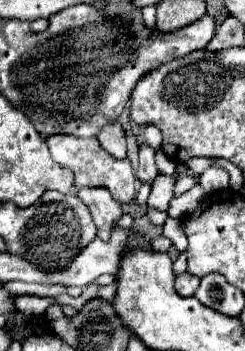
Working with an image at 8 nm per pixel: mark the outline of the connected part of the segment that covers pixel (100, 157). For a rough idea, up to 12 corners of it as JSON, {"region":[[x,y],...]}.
{"region":[[48,136],[52,158],[74,188],[104,186],[114,200],[136,196],[130,158],[94,138]]}

